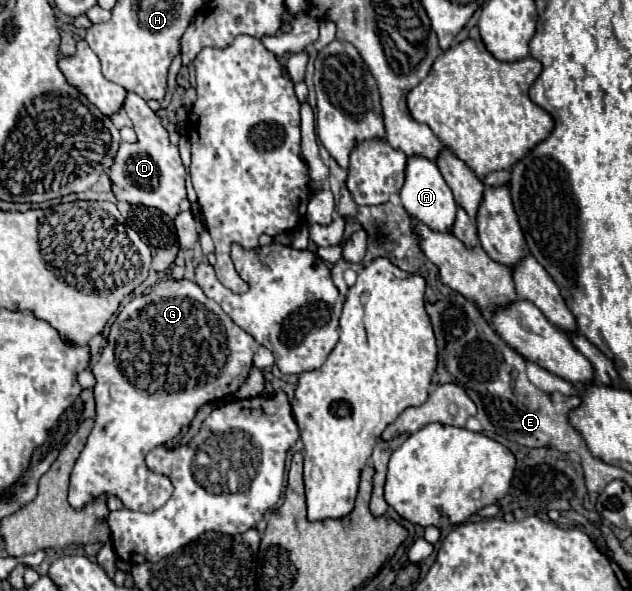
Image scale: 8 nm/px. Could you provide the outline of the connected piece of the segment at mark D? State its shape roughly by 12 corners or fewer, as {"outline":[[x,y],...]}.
{"outline":[[147,101],[123,109],[137,143],[109,169],[117,201],[169,217],[185,199],[185,167]]}

